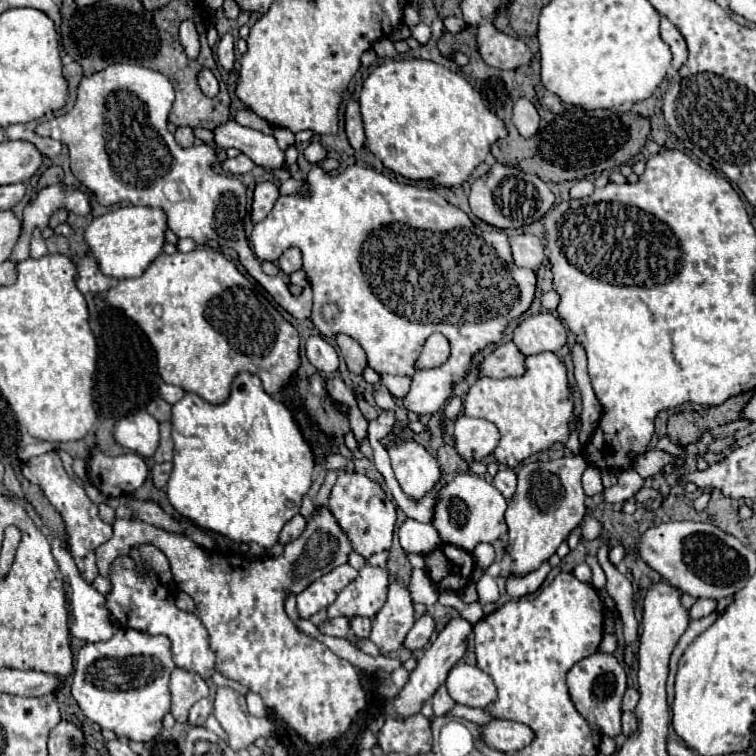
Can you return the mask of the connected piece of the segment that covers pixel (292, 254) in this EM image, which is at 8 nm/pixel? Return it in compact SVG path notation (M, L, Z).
M295 247L287 249L287 251L281 255L281 259L279 259L279 267L281 267L281 271L287 273L287 275L299 271L299 269L301 269L301 251L295 249Z

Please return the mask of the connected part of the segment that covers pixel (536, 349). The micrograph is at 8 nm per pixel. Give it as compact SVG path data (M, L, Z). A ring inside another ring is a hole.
M539 313L523 319L515 333L513 343L523 355L535 355L541 351L559 351L567 341L567 329L553 313Z

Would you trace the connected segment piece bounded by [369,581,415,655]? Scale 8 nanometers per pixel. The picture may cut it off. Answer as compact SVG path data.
M399 581L391 583L387 603L377 613L369 639L379 647L381 655L389 655L403 645L403 639L413 623L413 601L407 587L403 587Z

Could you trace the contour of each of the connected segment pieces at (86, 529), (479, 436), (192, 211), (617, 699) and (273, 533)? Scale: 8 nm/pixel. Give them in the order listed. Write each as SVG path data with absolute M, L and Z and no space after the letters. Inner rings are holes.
M45 453L45 455L39 455L39 457L33 457L29 459L23 469L21 469L23 477L31 483L35 483L43 495L49 499L49 503L61 513L65 525L67 525L67 533L69 533L69 543L71 543L71 555L75 559L75 565L81 573L81 577L87 581L87 583L93 583L93 579L99 575L97 571L97 565L95 565L95 549L105 543L111 535L113 535L113 529L111 525L107 525L105 521L99 519L97 515L97 505L87 497L85 489L81 485L77 485L63 469L63 463L59 459L57 453Z
M457 417L455 421L455 447L467 461L481 461L499 445L499 429L485 419Z
M113 63L99 73L83 77L77 87L75 107L57 119L37 125L35 133L57 139L69 147L75 179L99 205L109 207L129 201L131 205L159 207L167 217L167 225L179 237L191 237L199 245L207 239L219 239L221 245L233 247L239 253L239 261L247 273L253 275L287 313L295 319L309 319L313 305L311 289L307 287L303 291L303 299L293 297L281 277L269 277L261 271L261 263L249 249L243 231L243 217L247 213L243 183L233 175L213 171L215 151L209 145L181 149L167 131L167 115L173 99L171 81L159 71L141 65ZM169 181L185 185L185 199L171 201L165 197L163 189Z
M593 653L579 661L567 673L567 687L575 709L593 729L609 737L617 737L621 733L621 697L627 687L627 675L623 665L611 653Z
M239 373L233 381L229 399L221 405L205 403L199 395L187 393L173 405L171 429L175 453L173 471L167 481L167 497L173 509L197 527L221 533L235 543L257 543L263 549L273 547L283 525L299 513L301 499L311 487L313 473L313 453L289 407L267 395L257 375Z

